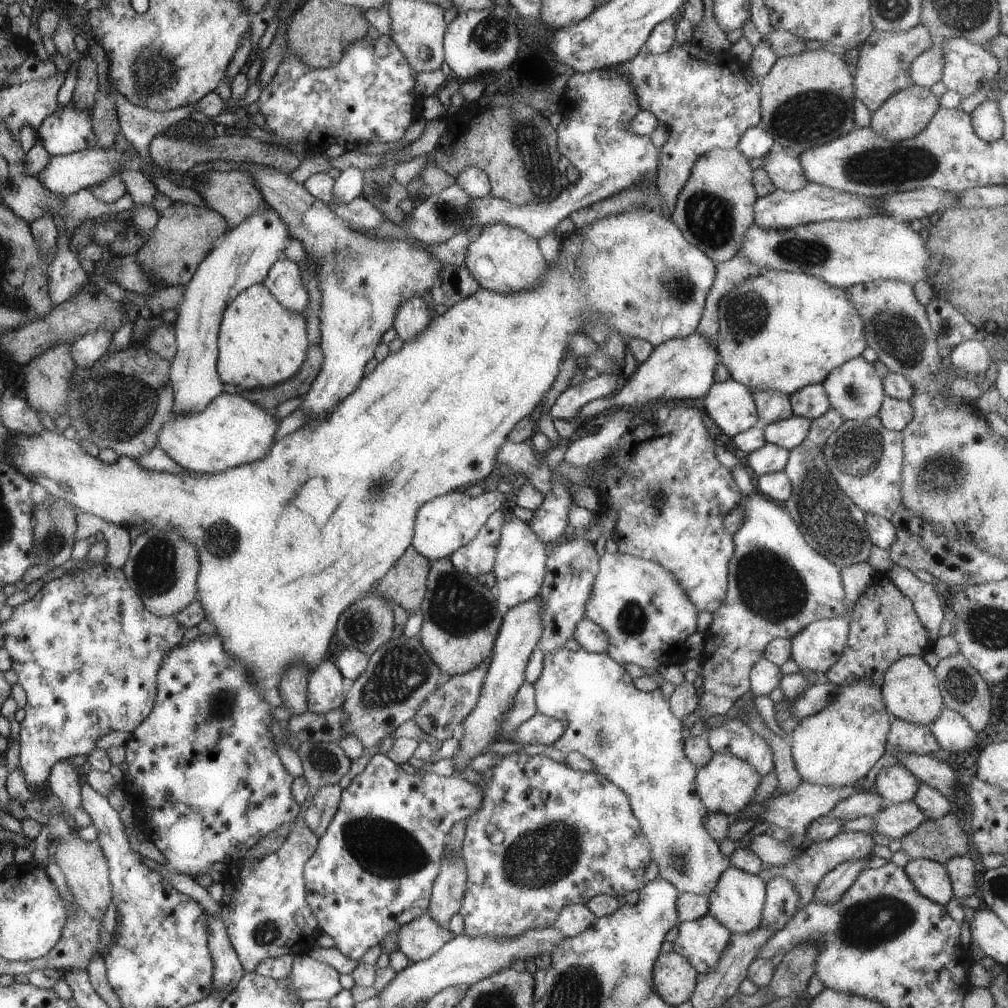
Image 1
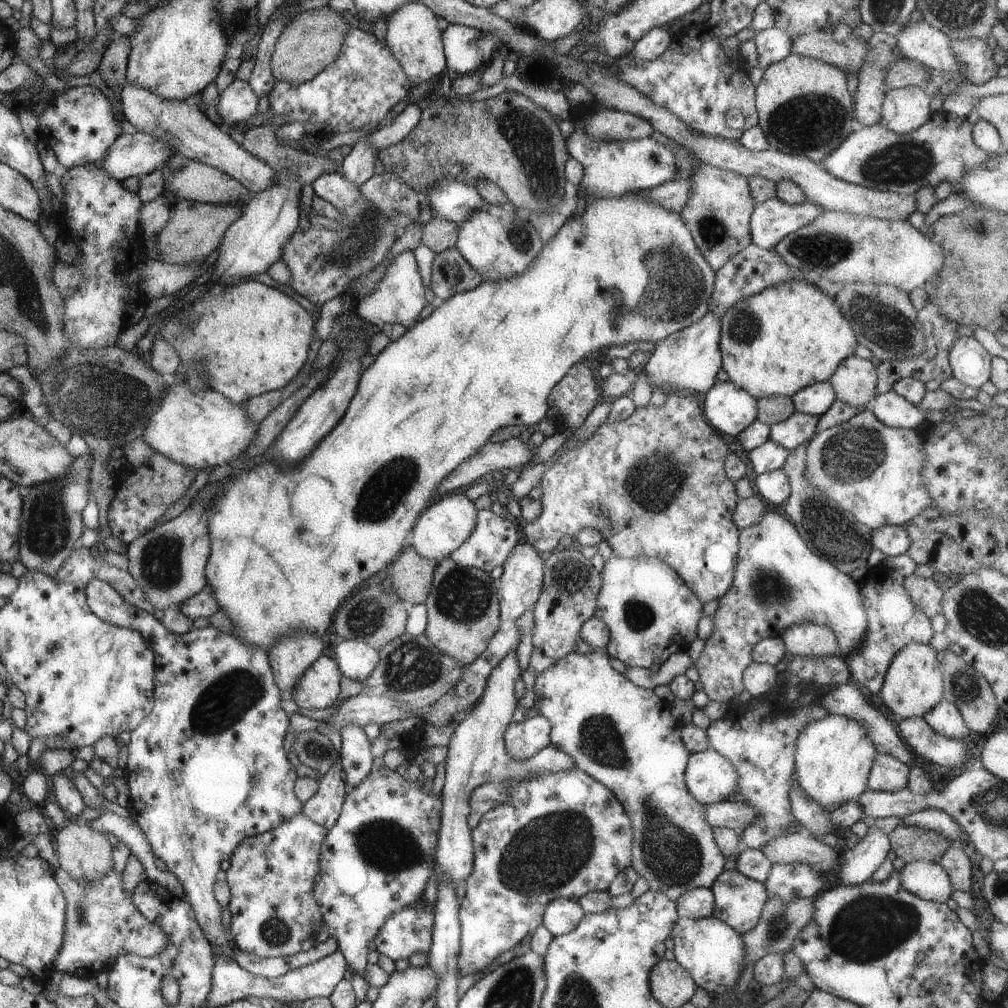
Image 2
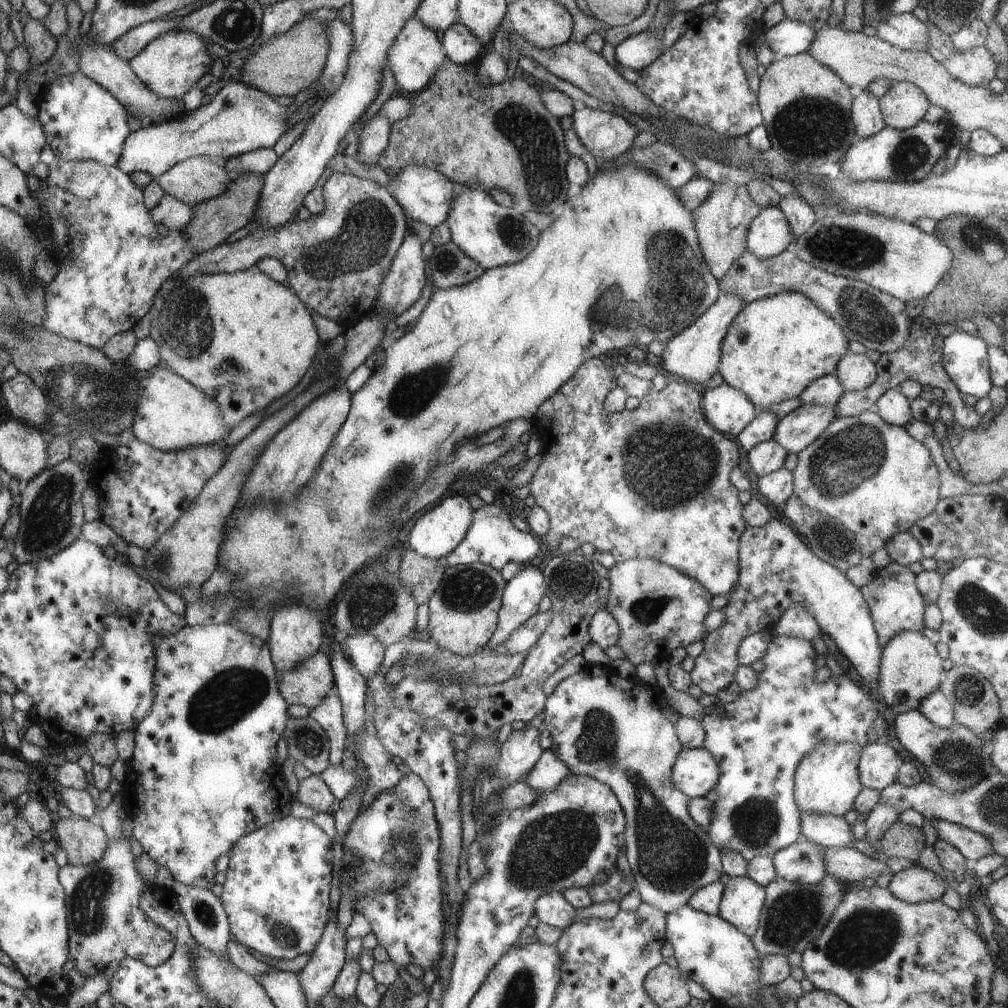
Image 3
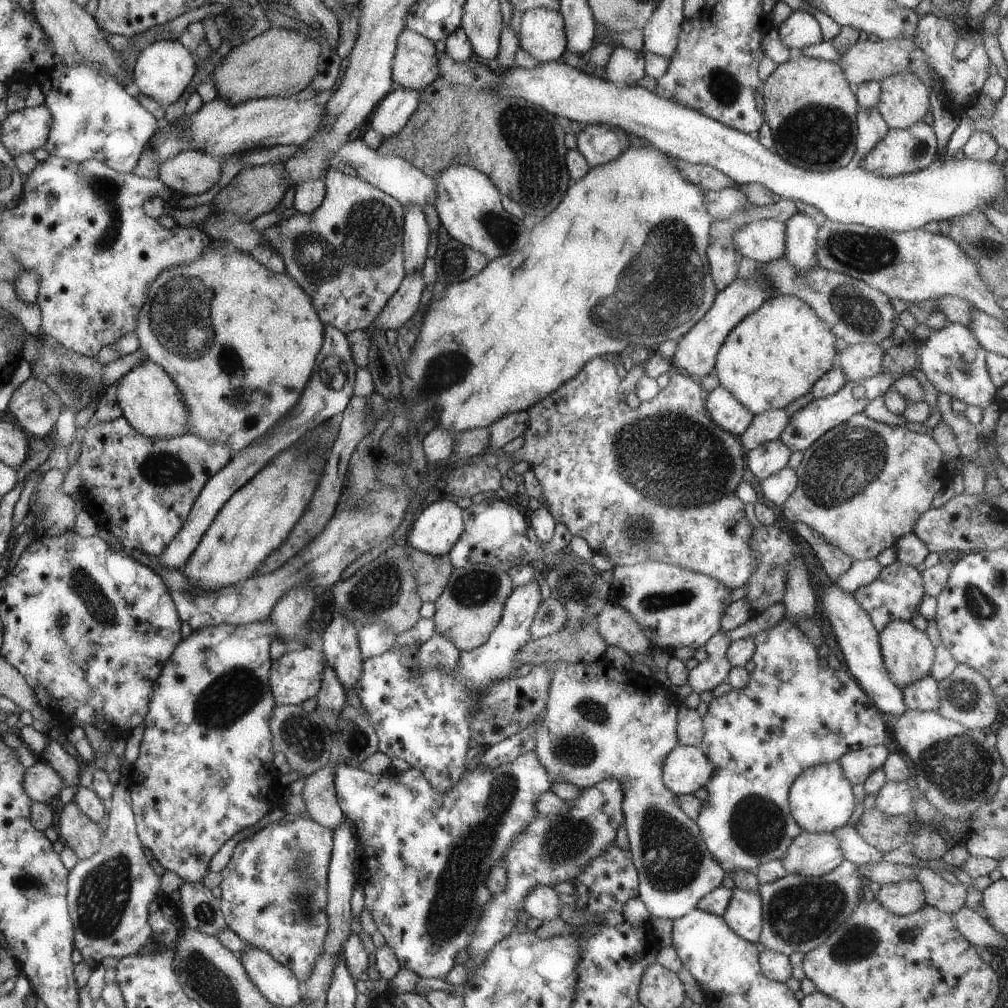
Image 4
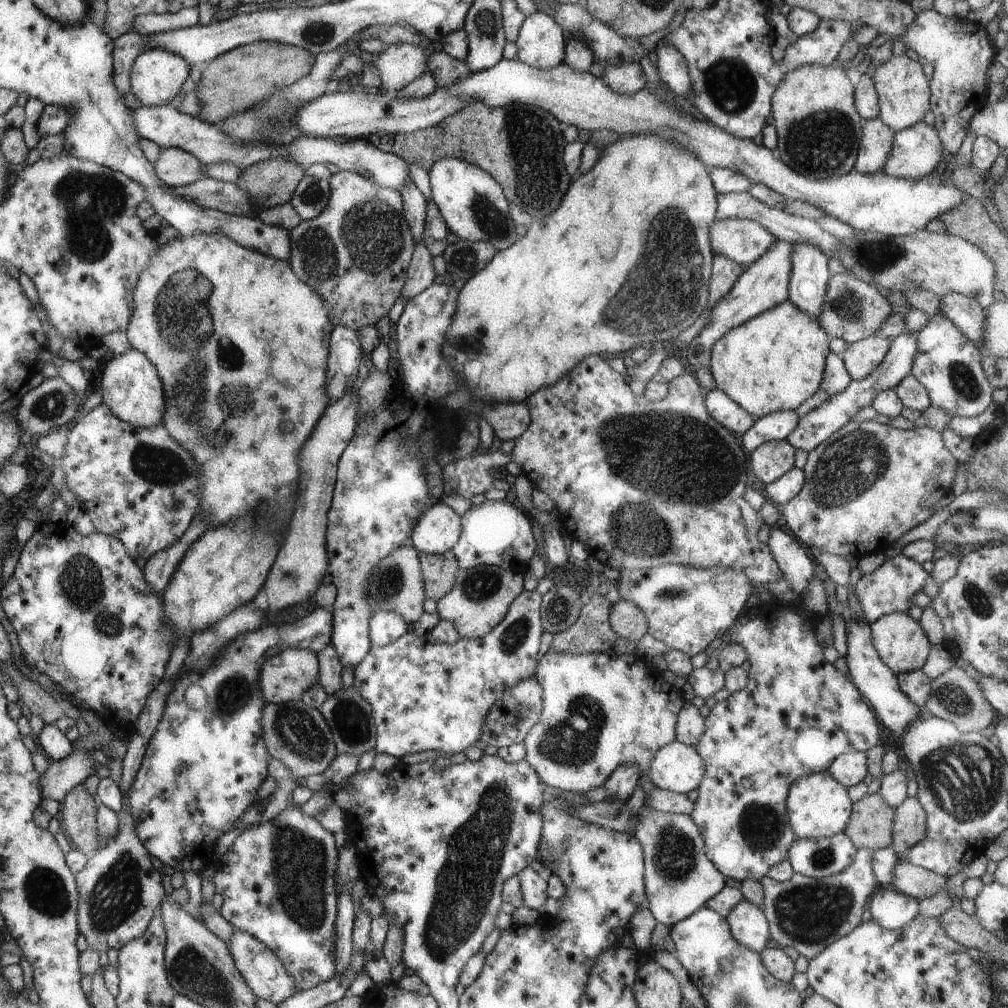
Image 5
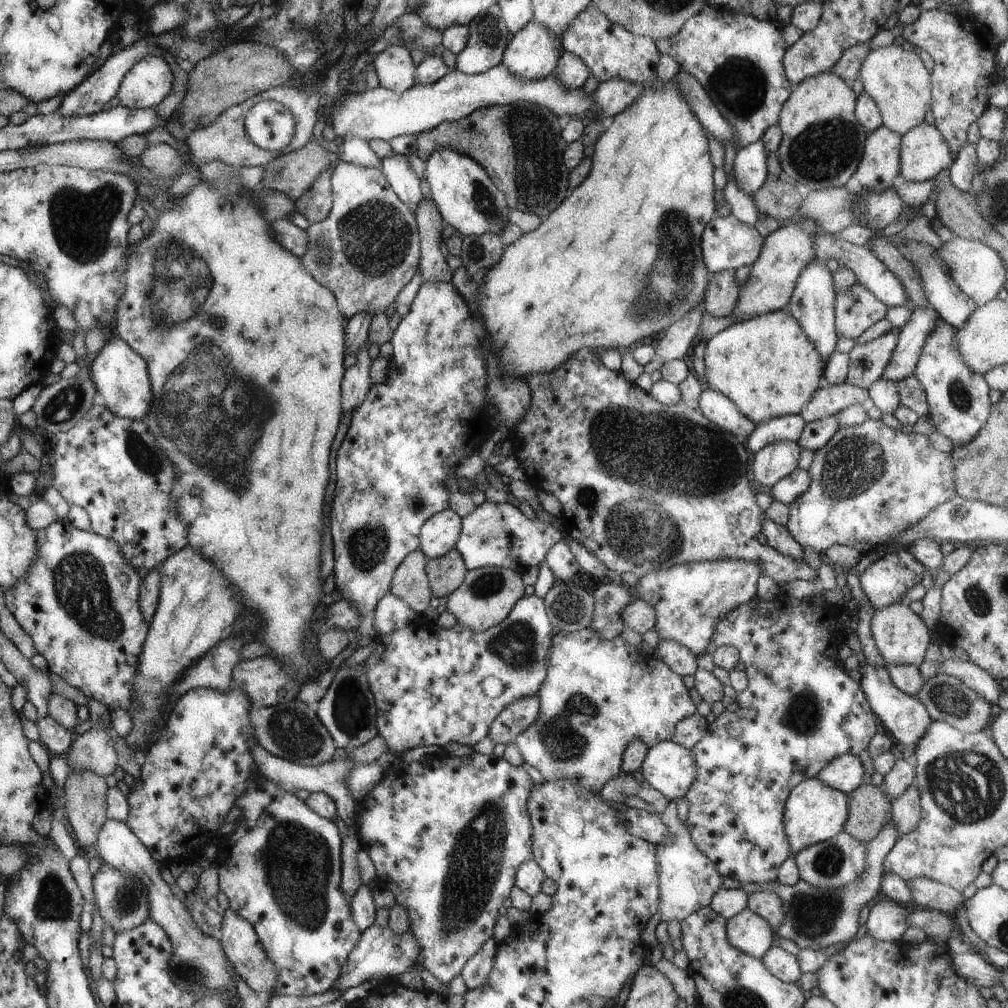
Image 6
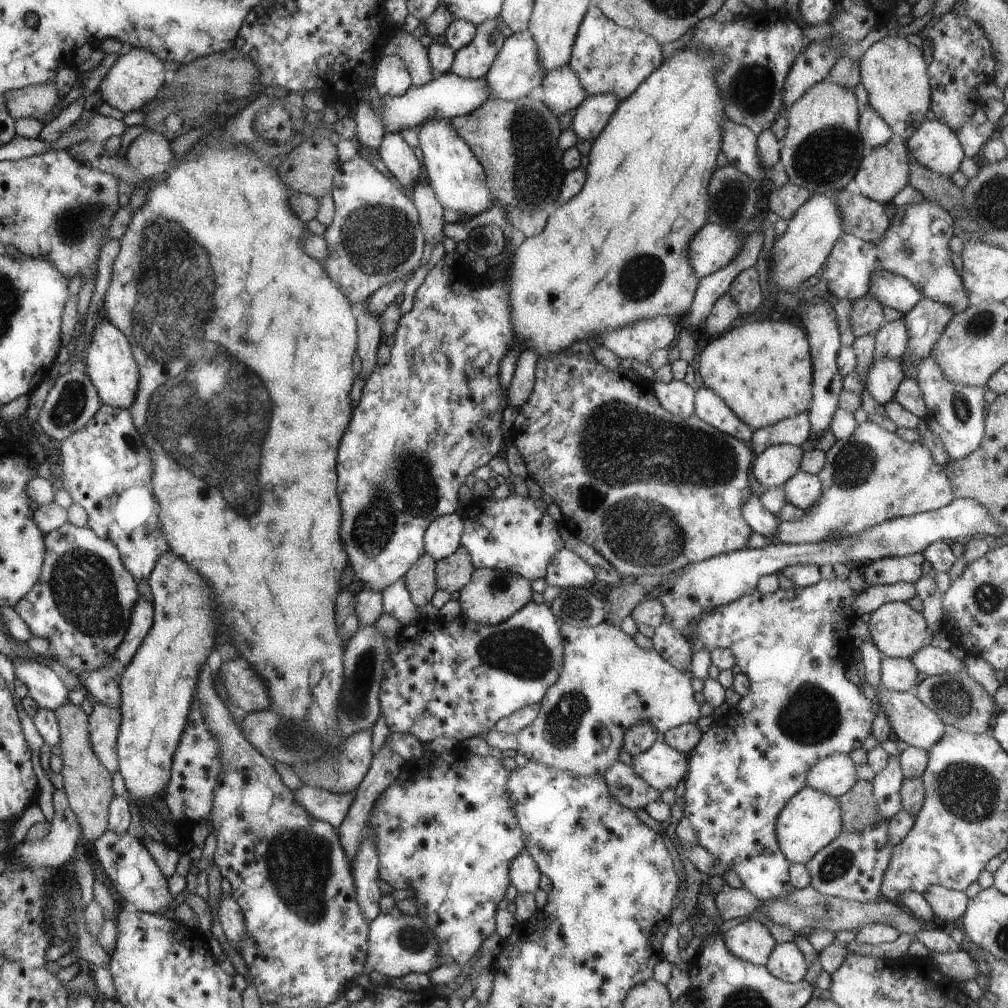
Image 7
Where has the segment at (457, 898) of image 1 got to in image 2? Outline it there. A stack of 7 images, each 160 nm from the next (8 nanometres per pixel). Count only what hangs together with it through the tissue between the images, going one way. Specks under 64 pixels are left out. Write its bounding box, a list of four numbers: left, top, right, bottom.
[435,651,577,888]

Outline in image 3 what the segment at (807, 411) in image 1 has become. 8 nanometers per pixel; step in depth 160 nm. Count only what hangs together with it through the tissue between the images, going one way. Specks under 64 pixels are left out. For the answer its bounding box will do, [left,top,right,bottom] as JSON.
[798,374,844,406]

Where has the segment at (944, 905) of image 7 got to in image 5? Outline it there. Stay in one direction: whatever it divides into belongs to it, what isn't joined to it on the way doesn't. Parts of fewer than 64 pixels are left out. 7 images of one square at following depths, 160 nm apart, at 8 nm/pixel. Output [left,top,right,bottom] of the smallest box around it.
[891,860,946,900]

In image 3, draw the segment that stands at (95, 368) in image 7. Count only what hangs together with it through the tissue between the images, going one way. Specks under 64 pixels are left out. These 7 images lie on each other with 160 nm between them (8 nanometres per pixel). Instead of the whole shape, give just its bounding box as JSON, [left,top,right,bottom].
[130,366,231,453]

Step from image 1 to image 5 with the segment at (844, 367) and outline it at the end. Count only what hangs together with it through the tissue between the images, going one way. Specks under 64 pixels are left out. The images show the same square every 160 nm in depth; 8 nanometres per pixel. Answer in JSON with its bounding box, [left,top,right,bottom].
[841,334,891,380]

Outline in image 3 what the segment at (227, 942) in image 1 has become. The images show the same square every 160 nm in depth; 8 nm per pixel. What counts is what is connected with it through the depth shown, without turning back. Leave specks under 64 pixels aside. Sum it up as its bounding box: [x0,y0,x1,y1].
[122,622,294,891]

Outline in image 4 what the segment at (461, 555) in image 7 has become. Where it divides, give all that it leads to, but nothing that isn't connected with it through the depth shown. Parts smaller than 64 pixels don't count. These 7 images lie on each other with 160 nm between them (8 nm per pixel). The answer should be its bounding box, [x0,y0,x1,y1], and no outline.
[410,550,455,603]

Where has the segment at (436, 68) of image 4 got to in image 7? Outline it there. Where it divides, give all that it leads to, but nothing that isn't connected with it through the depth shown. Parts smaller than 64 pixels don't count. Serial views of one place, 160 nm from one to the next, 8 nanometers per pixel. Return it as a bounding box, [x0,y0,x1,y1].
[372,55,412,97]

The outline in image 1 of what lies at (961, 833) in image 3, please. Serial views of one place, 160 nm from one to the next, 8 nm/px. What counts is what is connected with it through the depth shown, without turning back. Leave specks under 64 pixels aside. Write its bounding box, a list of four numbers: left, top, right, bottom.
[866,801,926,840]

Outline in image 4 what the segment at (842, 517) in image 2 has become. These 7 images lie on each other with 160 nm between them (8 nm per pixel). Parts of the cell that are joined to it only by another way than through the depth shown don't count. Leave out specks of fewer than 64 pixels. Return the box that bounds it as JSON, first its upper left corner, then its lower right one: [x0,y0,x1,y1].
[794,521,853,582]

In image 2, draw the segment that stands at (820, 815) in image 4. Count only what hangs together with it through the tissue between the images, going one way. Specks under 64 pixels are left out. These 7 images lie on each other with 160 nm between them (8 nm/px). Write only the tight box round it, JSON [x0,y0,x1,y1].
[794,714,879,810]

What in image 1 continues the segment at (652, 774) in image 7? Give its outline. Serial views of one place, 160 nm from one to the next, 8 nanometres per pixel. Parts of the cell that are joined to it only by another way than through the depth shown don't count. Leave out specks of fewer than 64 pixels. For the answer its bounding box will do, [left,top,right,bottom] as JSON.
[697,753,761,819]

